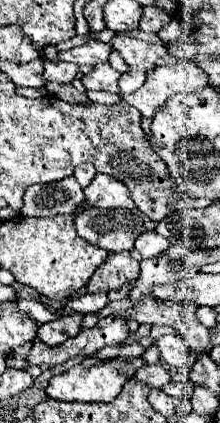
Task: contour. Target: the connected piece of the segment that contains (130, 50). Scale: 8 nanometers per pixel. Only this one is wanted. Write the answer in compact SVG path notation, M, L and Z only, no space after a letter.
M129 35L115 37L111 45L113 45L113 49L117 49L121 53L125 63L129 65L129 71L123 73L121 79L119 79L119 87L121 87L123 93L137 91L143 85L145 73L149 69L169 64L173 61L173 57L165 49L165 45L133 39Z

